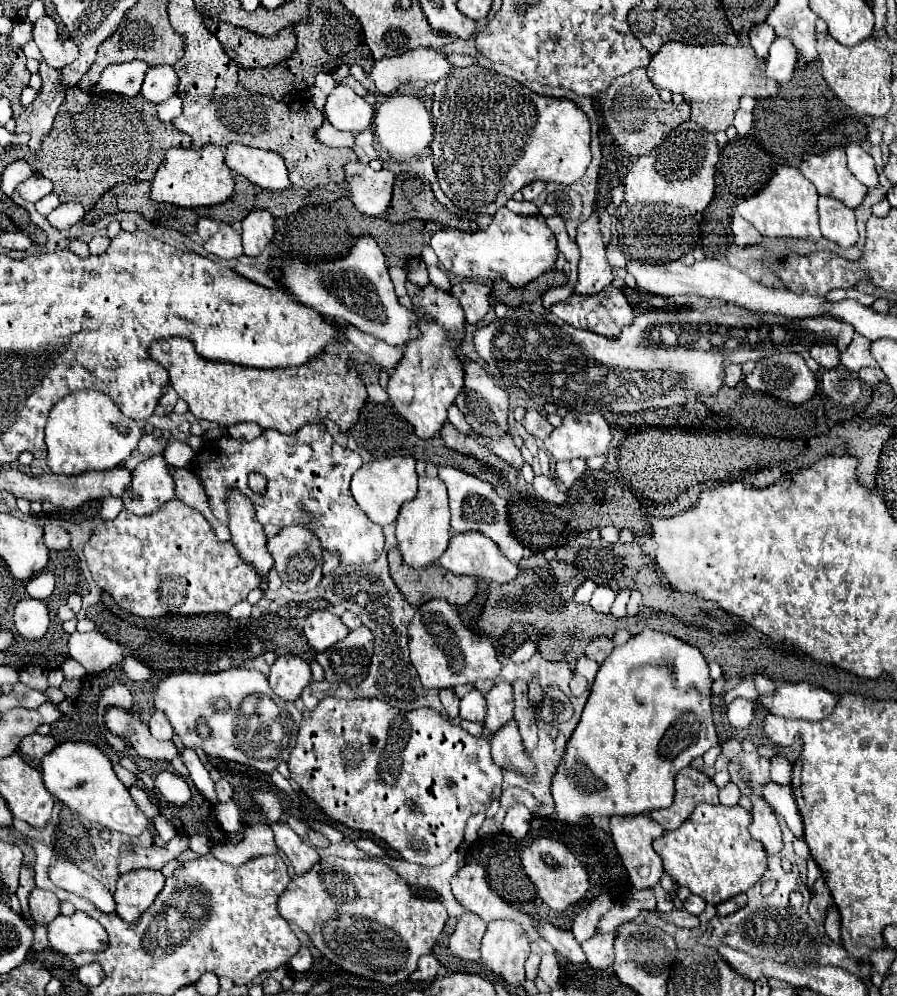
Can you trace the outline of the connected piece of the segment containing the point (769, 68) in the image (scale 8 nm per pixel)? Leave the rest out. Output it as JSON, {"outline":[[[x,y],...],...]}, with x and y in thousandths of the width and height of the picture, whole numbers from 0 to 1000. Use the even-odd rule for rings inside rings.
{"outline":[[[865,36],[865,40],[858,46],[858,56],[854,60],[854,74],[856,78],[874,84],[883,78],[885,68],[890,62],[890,50],[883,44],[881,38]]]}

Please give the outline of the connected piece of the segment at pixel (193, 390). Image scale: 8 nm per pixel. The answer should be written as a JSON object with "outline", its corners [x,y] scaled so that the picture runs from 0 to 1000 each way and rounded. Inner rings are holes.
{"outline":[[[192,337],[172,343],[167,357],[187,371],[192,388],[210,404],[212,414],[221,422],[234,422],[250,430],[268,424],[285,424],[292,430],[308,430],[323,436],[339,426],[355,426],[368,420],[386,434],[399,424],[401,412],[408,406],[408,388],[399,371],[388,367],[388,353],[361,353],[339,367],[292,371],[230,361],[219,355],[212,341]]]}

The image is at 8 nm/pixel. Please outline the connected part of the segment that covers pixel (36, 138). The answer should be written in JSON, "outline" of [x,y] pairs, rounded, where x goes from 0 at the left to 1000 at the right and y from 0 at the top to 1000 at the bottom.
{"outline":[[[51,62],[45,64],[47,92],[42,98],[18,118],[18,133],[31,133],[33,141],[30,144],[33,151],[42,151],[47,143],[47,135],[58,129],[65,106],[74,98],[74,86],[69,84],[67,70],[58,70]]]}

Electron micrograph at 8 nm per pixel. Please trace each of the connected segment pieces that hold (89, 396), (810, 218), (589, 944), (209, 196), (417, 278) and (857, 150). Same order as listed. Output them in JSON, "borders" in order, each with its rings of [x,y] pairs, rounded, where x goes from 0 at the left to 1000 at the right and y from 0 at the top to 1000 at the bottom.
{"borders":[[[[89,392],[71,398],[56,412],[51,426],[54,468],[62,476],[91,476],[98,472],[123,472],[140,462],[154,448],[161,432],[147,420],[140,420],[120,396],[109,392]]],[[[870,167],[854,189],[845,195],[829,199],[821,205],[823,215],[834,221],[852,239],[890,239],[912,243],[916,239],[912,229],[912,195],[905,183],[901,183],[892,171],[883,167]]],[[[685,936],[662,938],[653,946],[649,946],[649,954],[653,958],[656,970],[669,972],[669,974],[682,970],[682,942],[687,942]]],[[[187,149],[185,159],[169,183],[167,199],[172,203],[205,203],[205,209],[221,209],[247,205],[259,197],[259,193],[261,177],[243,153],[239,153],[236,149]]],[[[455,261],[450,271],[453,271],[457,283],[462,283],[466,287],[477,287],[479,285],[479,279],[477,279],[477,273],[475,273],[475,265],[470,261]]],[[[948,145],[943,149],[943,157],[945,157],[945,169],[948,173],[968,189],[977,189],[979,187],[979,173],[974,167],[974,159],[961,151],[957,145]]]]}

